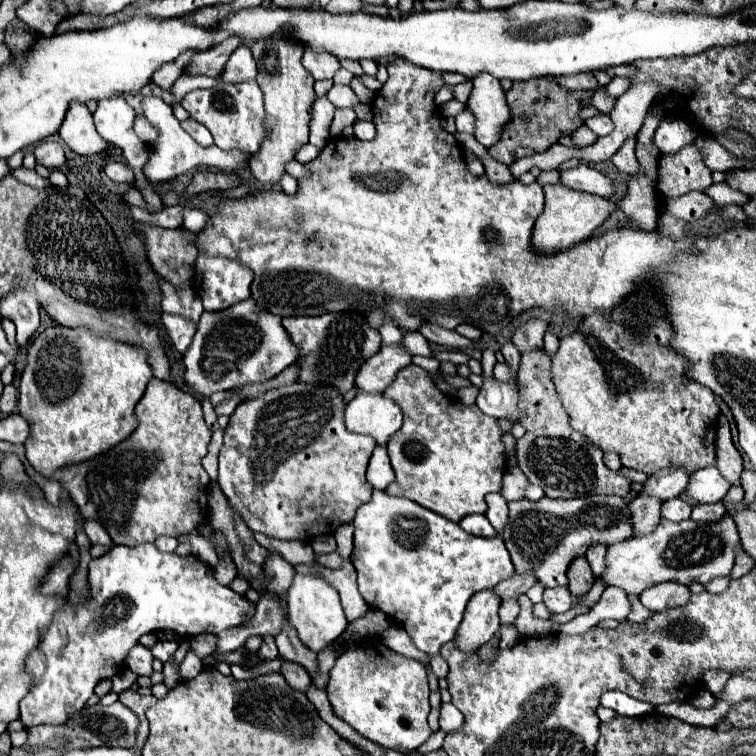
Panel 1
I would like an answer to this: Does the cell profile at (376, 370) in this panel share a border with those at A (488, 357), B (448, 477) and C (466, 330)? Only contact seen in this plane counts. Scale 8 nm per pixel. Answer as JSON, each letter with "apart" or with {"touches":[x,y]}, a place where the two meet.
{"A":"apart","B":{"touches":[395,376]},"C":"apart"}

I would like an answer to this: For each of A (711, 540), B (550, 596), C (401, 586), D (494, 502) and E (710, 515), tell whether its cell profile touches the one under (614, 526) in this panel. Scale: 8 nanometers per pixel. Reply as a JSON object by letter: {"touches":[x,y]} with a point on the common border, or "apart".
{"A":{"touches":[619,540]},"B":{"touches":[555,586]},"C":{"touches":[508,552]},"D":{"touches":[508,518]},"E":"apart"}

